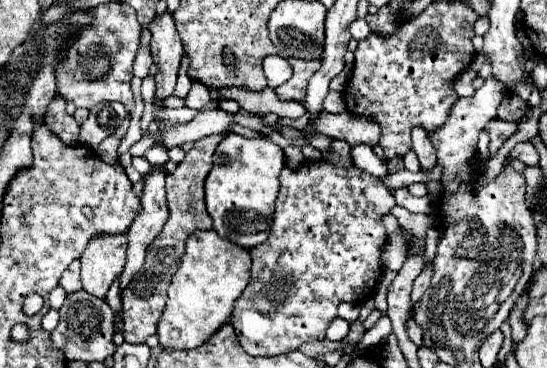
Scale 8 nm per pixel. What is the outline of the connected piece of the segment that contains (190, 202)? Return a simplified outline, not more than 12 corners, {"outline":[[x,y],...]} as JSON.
{"outline":[[223,136],[193,144],[167,174],[169,220],[121,292],[123,338],[143,344],[195,230],[209,230],[203,182]]}

